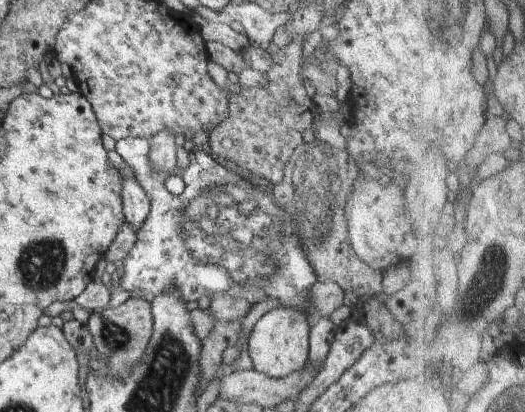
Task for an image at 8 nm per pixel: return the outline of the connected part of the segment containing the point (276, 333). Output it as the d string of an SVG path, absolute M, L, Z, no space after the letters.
M273 308L256 321L249 337L249 355L253 368L280 378L305 367L310 350L310 325L303 312L295 308Z

